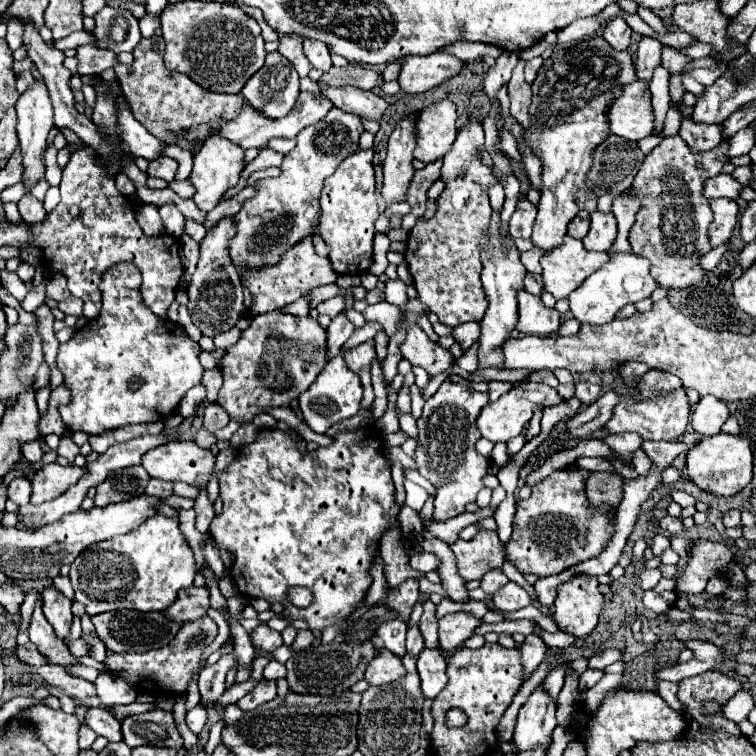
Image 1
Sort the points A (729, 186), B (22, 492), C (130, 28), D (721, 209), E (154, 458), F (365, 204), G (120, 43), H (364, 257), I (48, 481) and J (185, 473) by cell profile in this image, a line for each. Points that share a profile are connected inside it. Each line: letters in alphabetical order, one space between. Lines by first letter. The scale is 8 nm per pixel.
A
B
C G
D
E J
F H
I

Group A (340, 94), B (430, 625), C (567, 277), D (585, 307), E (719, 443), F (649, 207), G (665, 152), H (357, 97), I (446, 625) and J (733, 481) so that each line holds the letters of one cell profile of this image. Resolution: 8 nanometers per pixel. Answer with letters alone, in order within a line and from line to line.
A H
B
C
D
E J
F G
I

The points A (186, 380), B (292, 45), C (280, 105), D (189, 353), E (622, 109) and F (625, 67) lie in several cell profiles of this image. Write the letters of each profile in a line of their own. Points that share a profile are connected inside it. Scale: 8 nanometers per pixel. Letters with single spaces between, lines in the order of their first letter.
A D
B
C
E
F

